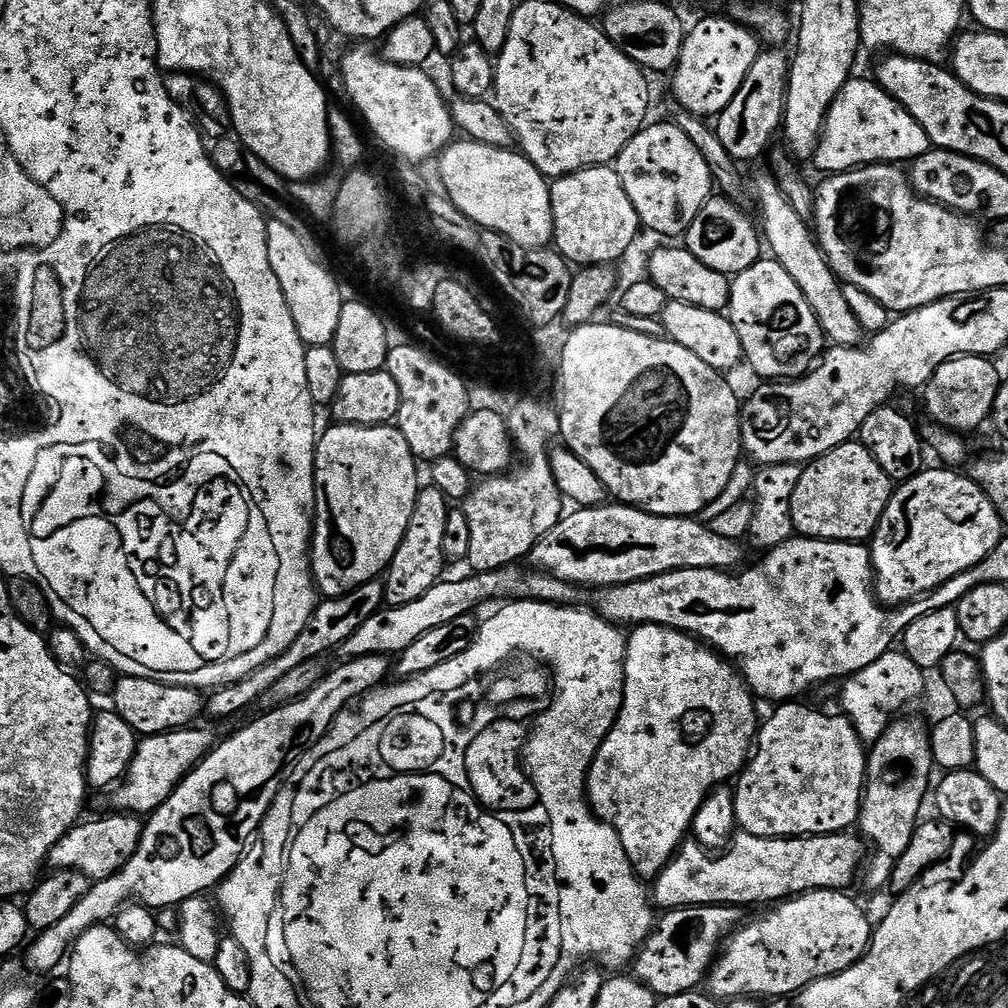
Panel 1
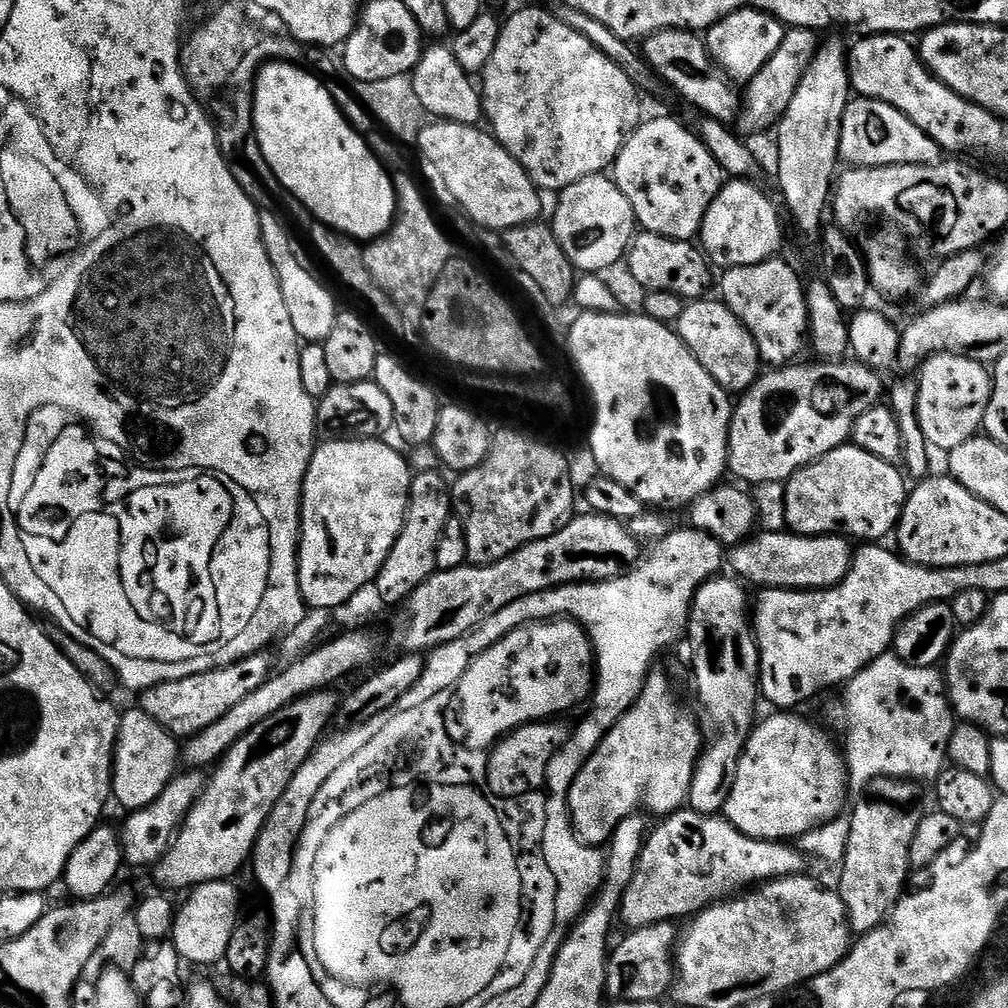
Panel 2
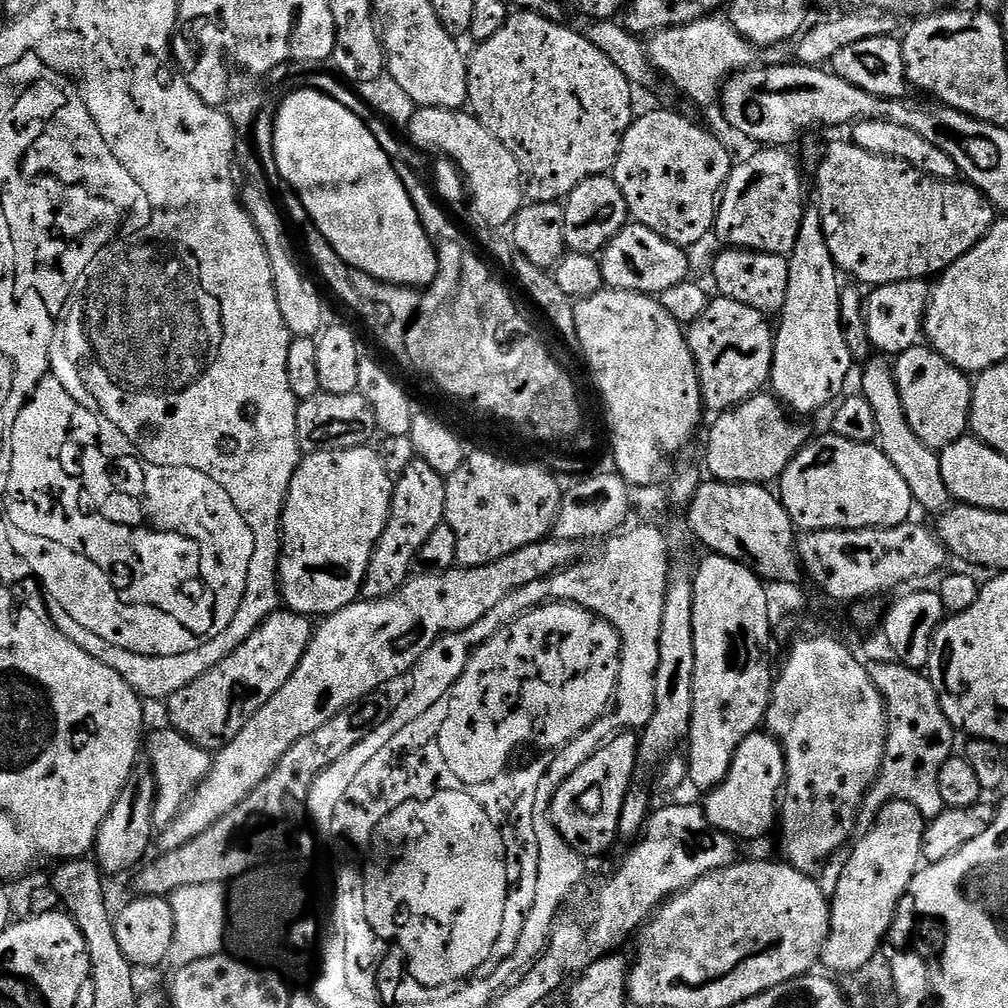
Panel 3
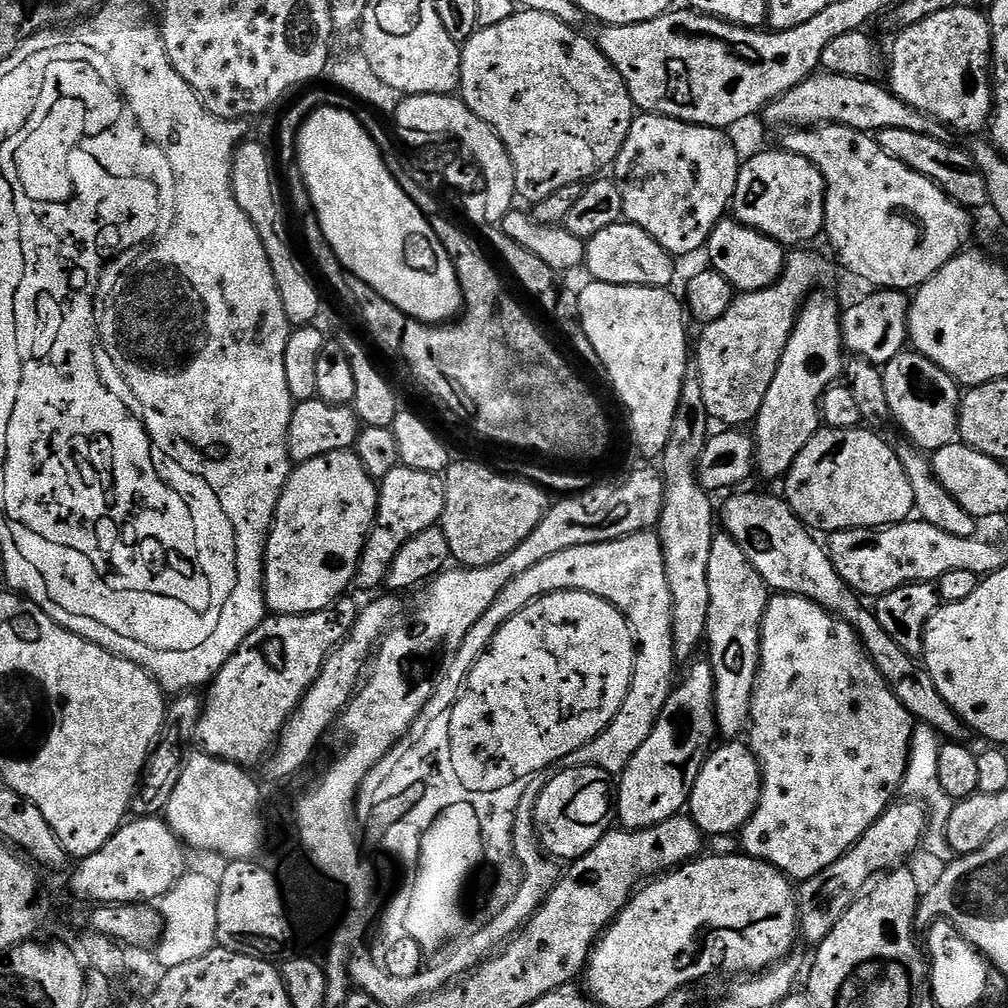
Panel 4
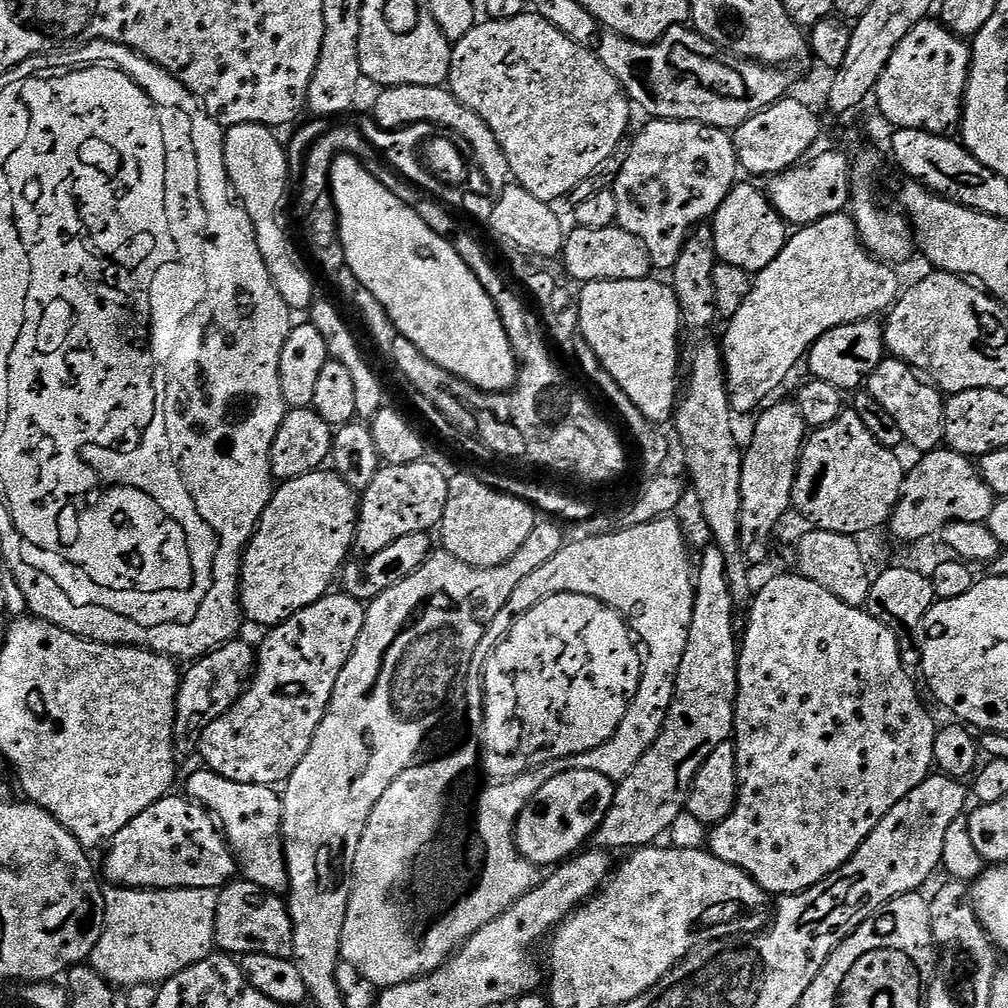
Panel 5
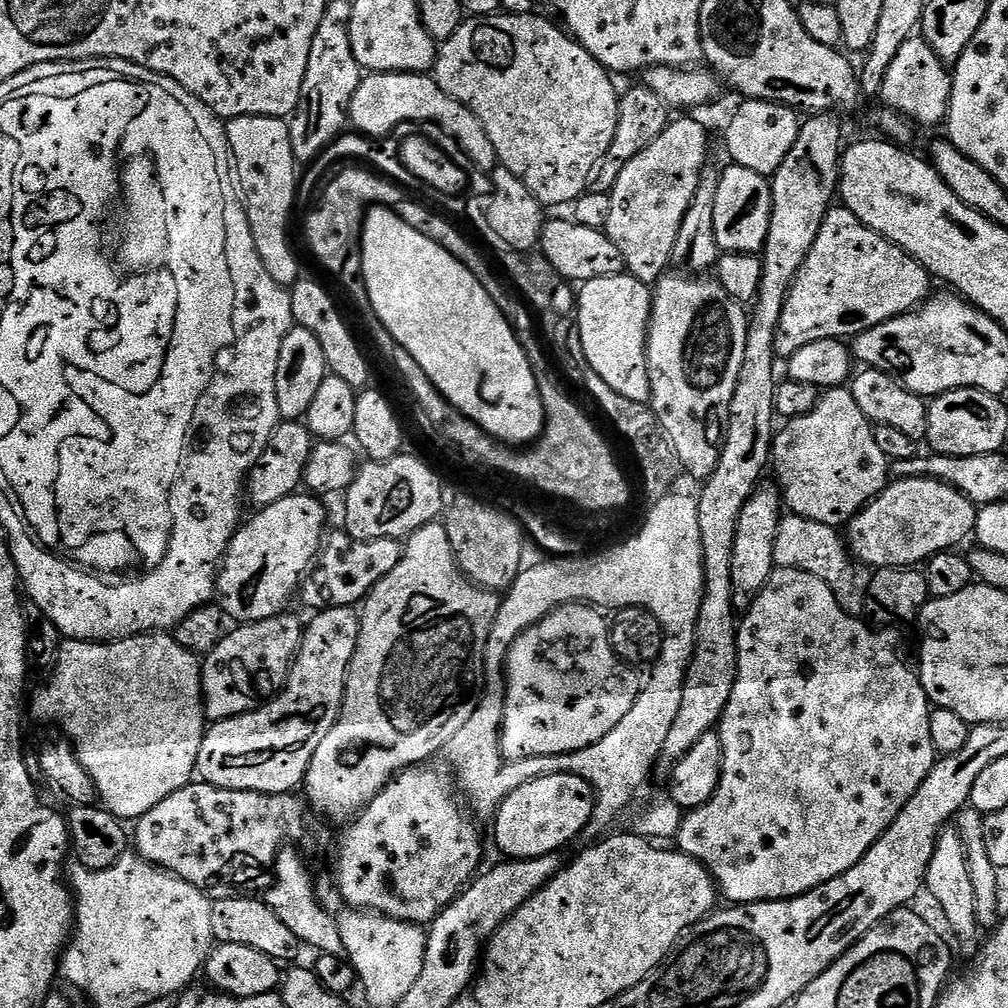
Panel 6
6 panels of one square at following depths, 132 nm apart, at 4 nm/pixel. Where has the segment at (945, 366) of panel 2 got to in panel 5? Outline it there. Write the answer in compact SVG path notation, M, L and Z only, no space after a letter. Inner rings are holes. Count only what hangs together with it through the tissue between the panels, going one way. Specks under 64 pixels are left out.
M885 358L875 370L868 375L866 392L885 407L887 413L898 422L905 441L917 448L917 453L934 452L945 443L944 406L945 393L929 382L917 369L904 361Z

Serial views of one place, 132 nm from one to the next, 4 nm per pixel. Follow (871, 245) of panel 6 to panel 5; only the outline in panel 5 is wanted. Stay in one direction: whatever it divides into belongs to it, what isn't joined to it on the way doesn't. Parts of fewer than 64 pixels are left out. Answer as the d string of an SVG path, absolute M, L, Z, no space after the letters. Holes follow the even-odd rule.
M839 212L813 224L797 227L784 243L782 254L778 254L766 270L755 273L750 294L746 294L746 302L742 302L742 310L727 321L722 351L733 413L755 413L799 364L801 367L808 351L818 338L822 338L822 334L850 322L871 320L887 313L902 292L896 272L893 265L885 264L865 248L851 215Z

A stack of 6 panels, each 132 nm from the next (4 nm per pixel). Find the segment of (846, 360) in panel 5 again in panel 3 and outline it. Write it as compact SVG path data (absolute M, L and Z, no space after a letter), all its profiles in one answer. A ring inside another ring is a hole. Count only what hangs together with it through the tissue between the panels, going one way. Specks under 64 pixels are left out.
M907 280L873 287L866 296L864 305L865 324L868 327L868 340L873 349L895 358L906 350L921 343L924 332L924 314L928 310L930 284L928 280Z

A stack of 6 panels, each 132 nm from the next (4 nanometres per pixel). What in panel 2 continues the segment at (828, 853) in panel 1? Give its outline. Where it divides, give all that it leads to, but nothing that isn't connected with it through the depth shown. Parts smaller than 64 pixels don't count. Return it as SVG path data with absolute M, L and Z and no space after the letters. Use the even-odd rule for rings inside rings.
M691 810L671 813L651 829L634 878L624 892L618 913L624 919L625 929L635 930L651 924L679 921L679 916L691 918L703 912L709 904L727 901L753 886L779 880L781 876L798 876L805 871L806 856L803 851L792 848L791 843L778 840L755 840L742 834L723 815L703 816Z

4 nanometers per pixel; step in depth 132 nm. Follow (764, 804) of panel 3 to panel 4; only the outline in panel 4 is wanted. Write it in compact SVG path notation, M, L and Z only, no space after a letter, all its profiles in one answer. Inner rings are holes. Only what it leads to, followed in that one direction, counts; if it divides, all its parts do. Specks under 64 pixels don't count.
M732 738L722 744L713 747L704 759L702 770L698 770L698 778L692 787L692 797L688 799L687 811L705 837L739 833L760 801L762 777L751 747L740 738Z

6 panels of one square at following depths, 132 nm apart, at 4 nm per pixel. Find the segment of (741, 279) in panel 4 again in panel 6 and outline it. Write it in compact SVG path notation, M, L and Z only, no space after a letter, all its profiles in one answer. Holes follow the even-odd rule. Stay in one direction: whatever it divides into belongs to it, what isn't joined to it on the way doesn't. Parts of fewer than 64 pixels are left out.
M737 164L723 169L718 182L718 195L714 198L714 234L721 253L763 253L771 213L772 186L769 177Z

